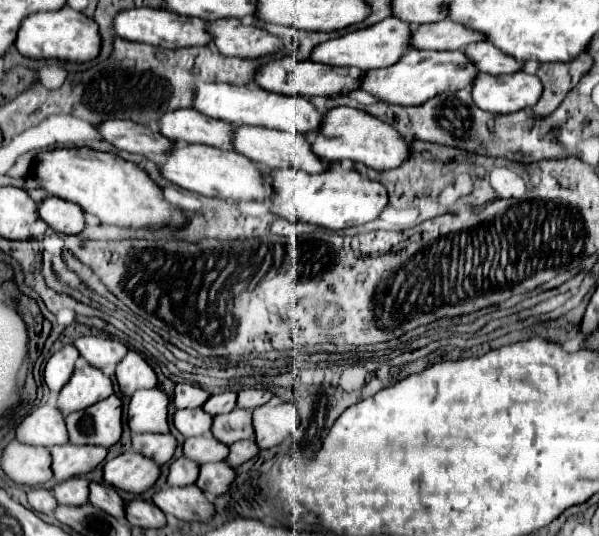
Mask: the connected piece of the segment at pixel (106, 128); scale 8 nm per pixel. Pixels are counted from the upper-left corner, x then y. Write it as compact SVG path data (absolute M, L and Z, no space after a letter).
M105 120L103 124L97 124L97 132L117 150L135 154L165 154L173 146L173 142L159 132L131 120Z

